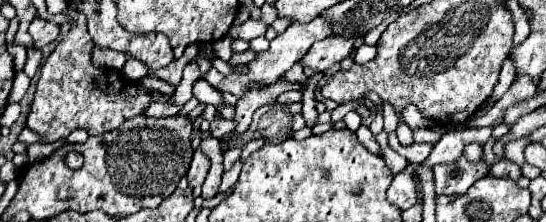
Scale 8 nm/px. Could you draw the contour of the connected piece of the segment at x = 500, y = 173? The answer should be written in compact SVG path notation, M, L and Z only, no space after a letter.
M503 159L501 163L497 163L497 165L491 167L489 175L499 177L499 179L511 179L511 181L517 183L521 179L521 169L515 163L511 163L509 159Z

